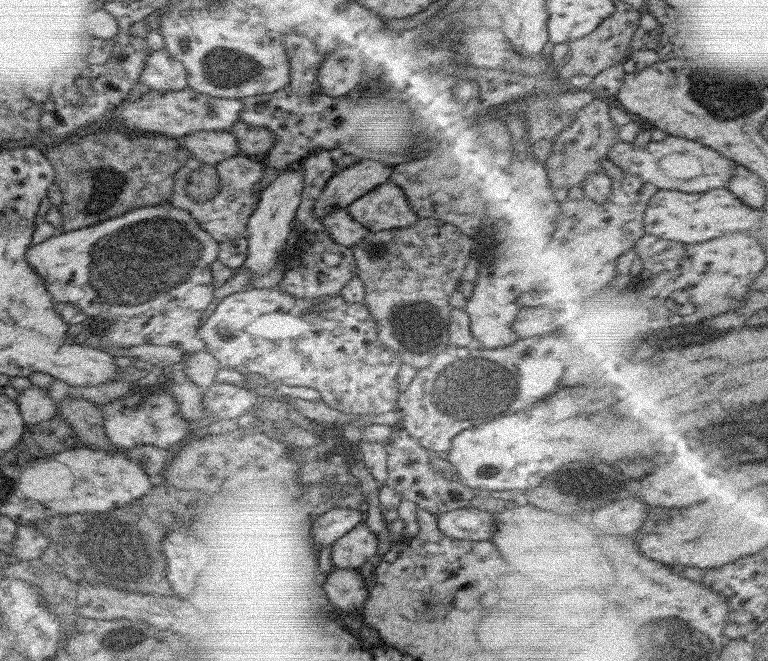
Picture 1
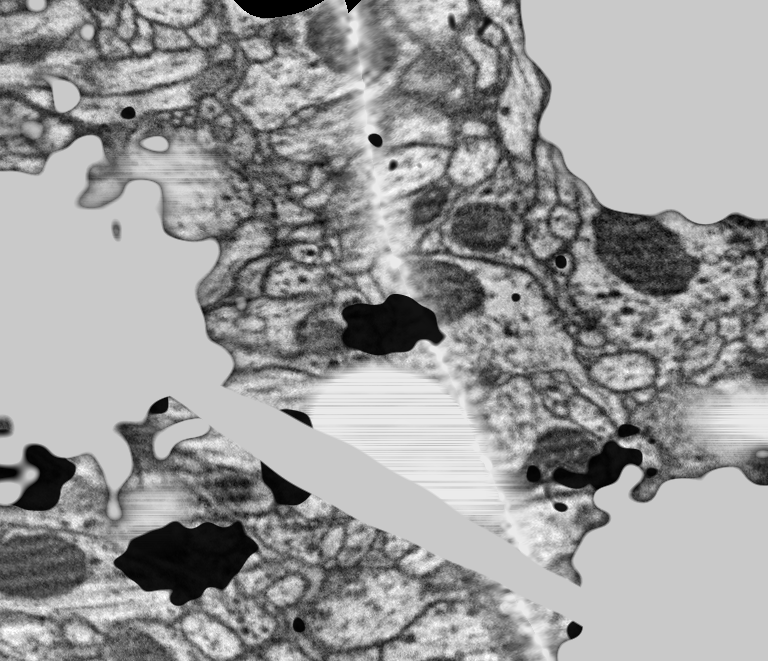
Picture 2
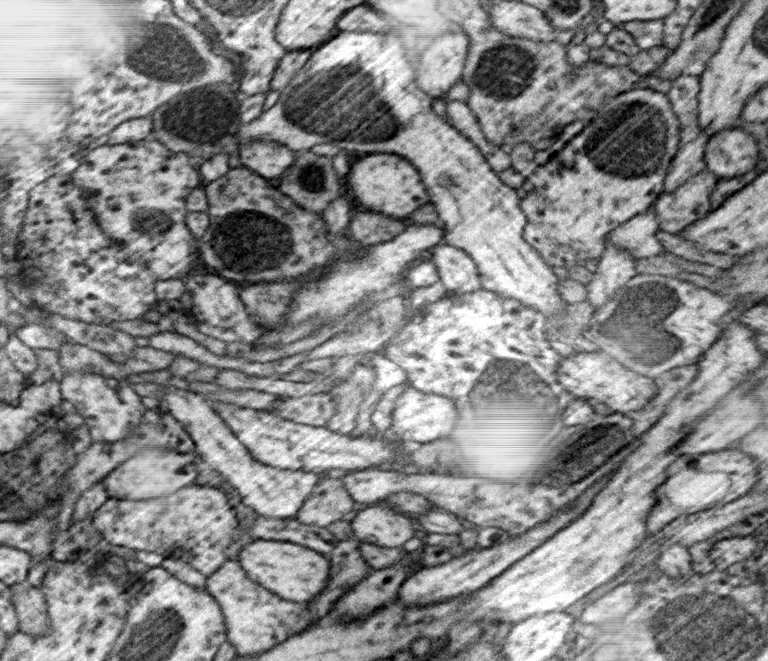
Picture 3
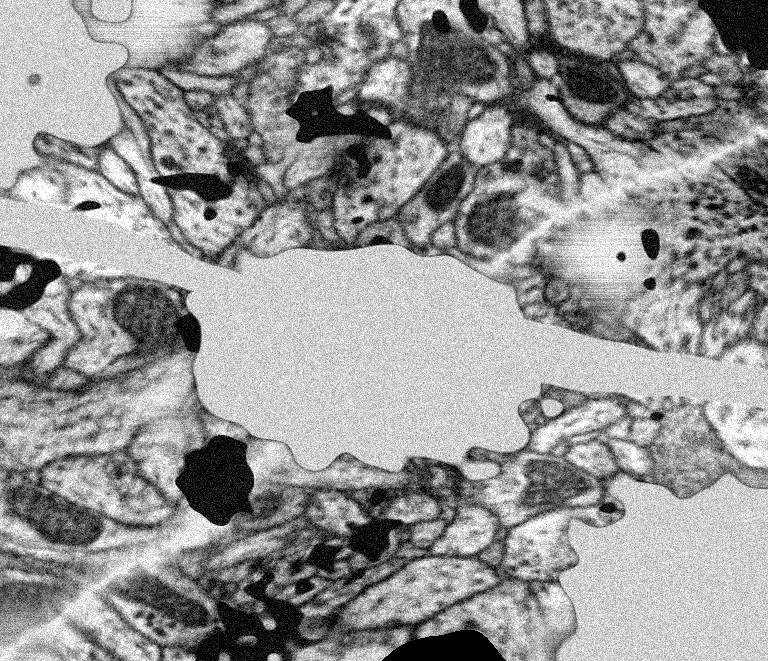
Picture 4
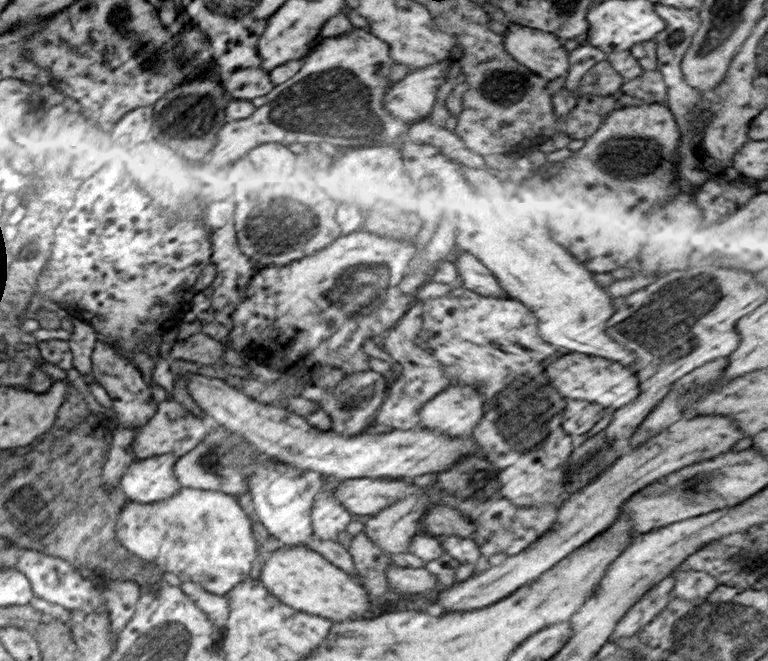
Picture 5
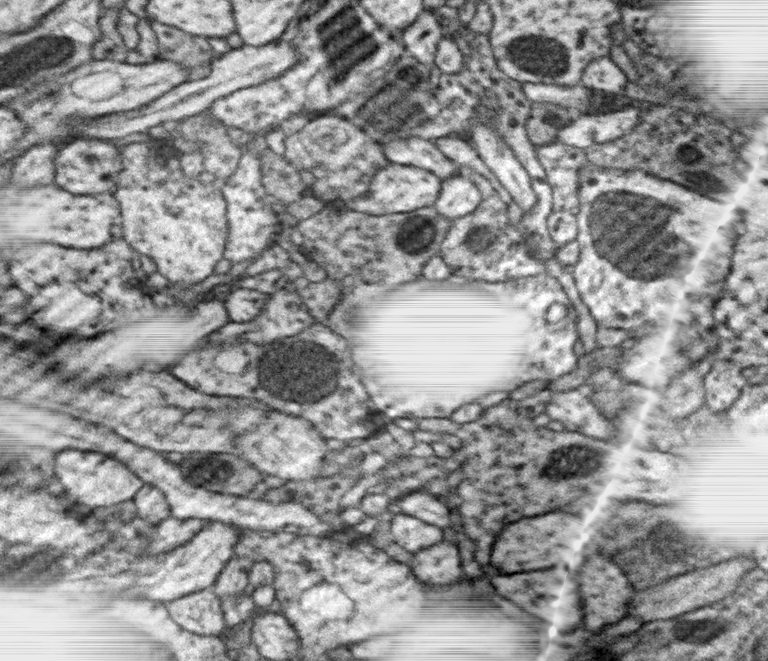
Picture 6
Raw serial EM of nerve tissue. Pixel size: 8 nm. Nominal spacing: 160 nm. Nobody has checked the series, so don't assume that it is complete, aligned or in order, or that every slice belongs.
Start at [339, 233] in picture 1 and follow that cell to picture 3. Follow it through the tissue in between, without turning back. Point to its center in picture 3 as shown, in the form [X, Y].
[266, 157]

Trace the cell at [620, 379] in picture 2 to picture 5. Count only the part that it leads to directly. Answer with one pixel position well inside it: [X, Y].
[287, 438]

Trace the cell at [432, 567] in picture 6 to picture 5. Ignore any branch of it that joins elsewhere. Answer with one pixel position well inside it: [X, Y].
[283, 497]

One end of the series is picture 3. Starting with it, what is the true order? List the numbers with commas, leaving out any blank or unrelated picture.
3, 5, 4, 2, 6, 1

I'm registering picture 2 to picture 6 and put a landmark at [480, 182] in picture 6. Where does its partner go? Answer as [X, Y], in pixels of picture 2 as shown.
[487, 164]

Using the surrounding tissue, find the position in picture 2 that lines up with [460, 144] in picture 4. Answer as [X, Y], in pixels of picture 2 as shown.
[459, 153]

